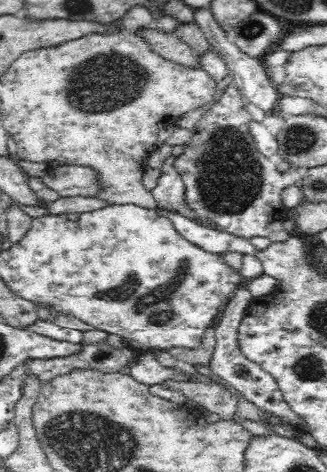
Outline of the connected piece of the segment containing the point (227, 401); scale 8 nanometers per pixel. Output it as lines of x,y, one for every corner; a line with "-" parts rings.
167,379
161,384
181,392
189,403
207,409
211,413
217,413
221,420
234,420
233,414
237,411
236,396
225,390
221,383

